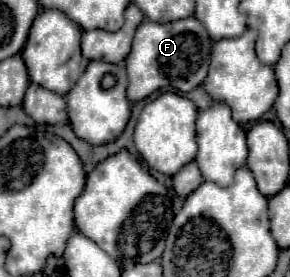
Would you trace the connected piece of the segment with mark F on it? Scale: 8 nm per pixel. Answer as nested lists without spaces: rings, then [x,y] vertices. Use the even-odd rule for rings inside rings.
[[[196,17],[172,21],[172,23],[154,23],[142,21],[140,29],[136,29],[136,37],[132,43],[132,51],[126,57],[128,69],[128,99],[142,101],[158,89],[172,87],[182,93],[198,87],[210,65],[212,39],[208,37],[204,25]]]

